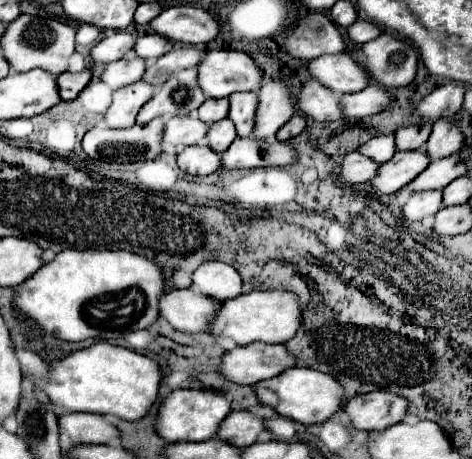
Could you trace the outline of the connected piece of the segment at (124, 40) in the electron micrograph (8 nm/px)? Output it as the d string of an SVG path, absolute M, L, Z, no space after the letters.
M107 32L107 36L91 50L95 62L109 64L123 58L135 46L135 36L131 32Z

